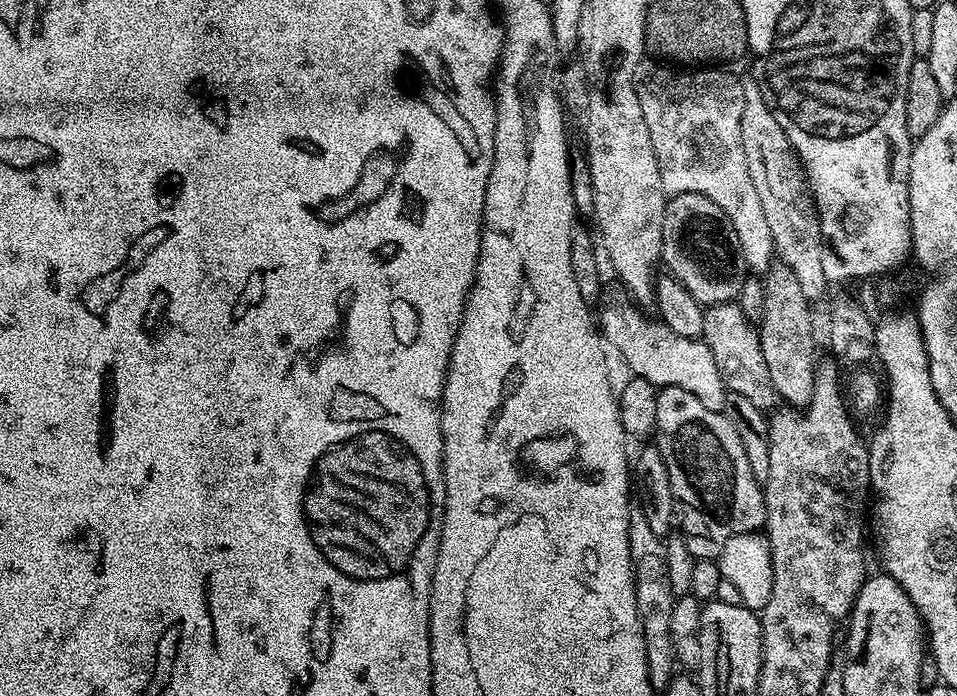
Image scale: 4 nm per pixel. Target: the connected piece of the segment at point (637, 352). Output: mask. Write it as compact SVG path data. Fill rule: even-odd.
M616 298L603 308L600 316L598 314L598 327L605 343L611 349L614 347L618 350L631 369L630 372L646 378L657 388L678 386L694 394L702 402L702 406L715 412L723 411L728 391L718 374L714 354L703 339L674 334L661 321L652 321L642 315L639 305L623 299Z

